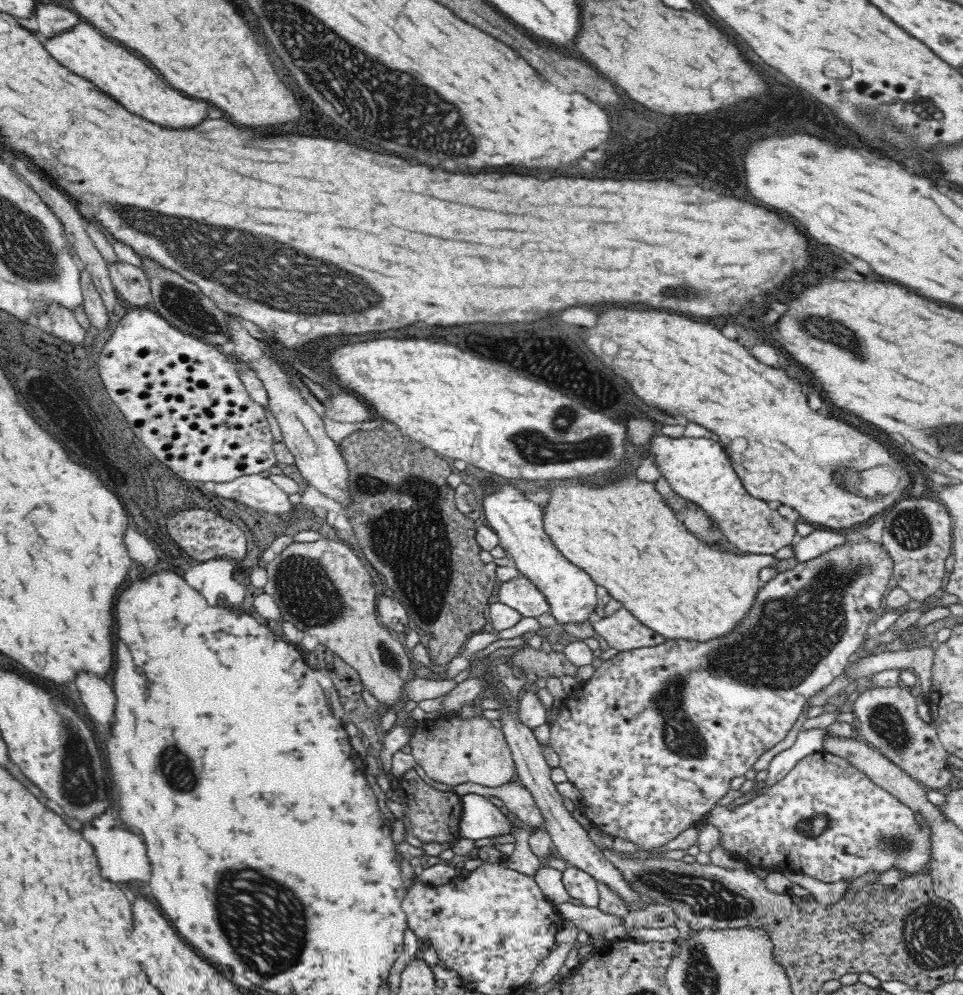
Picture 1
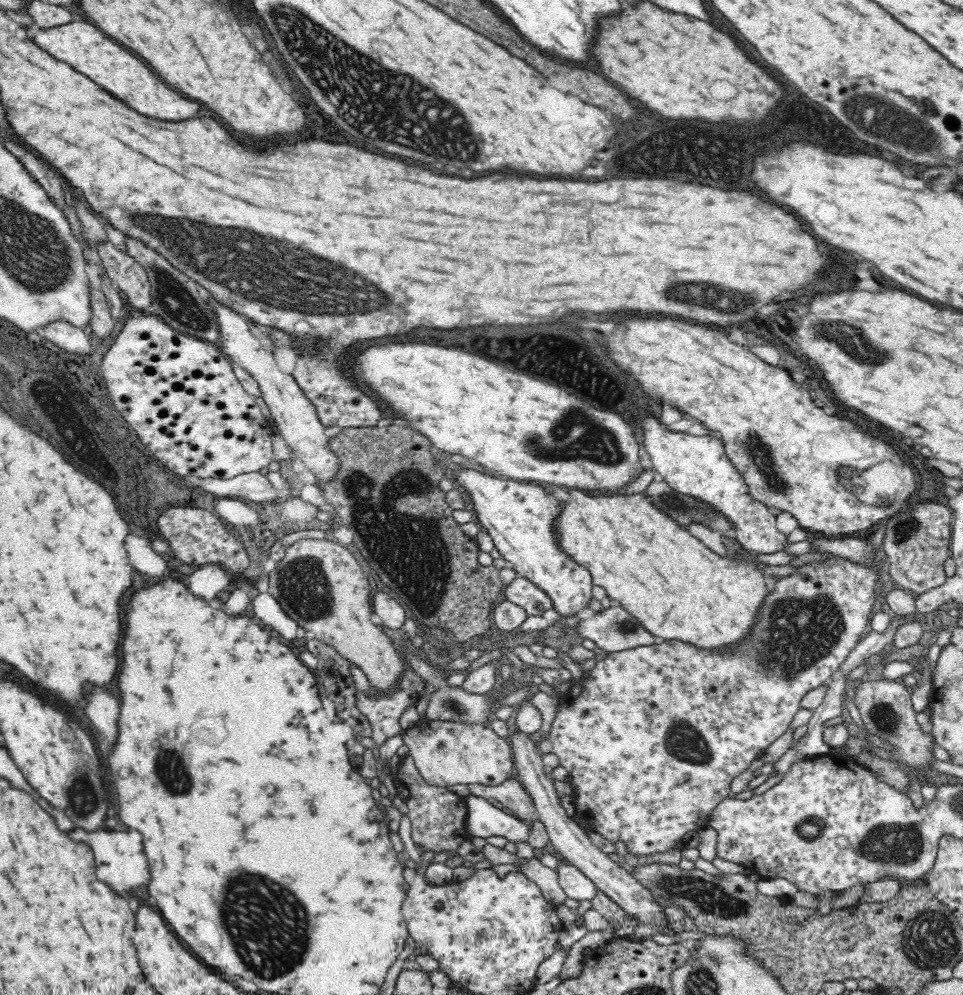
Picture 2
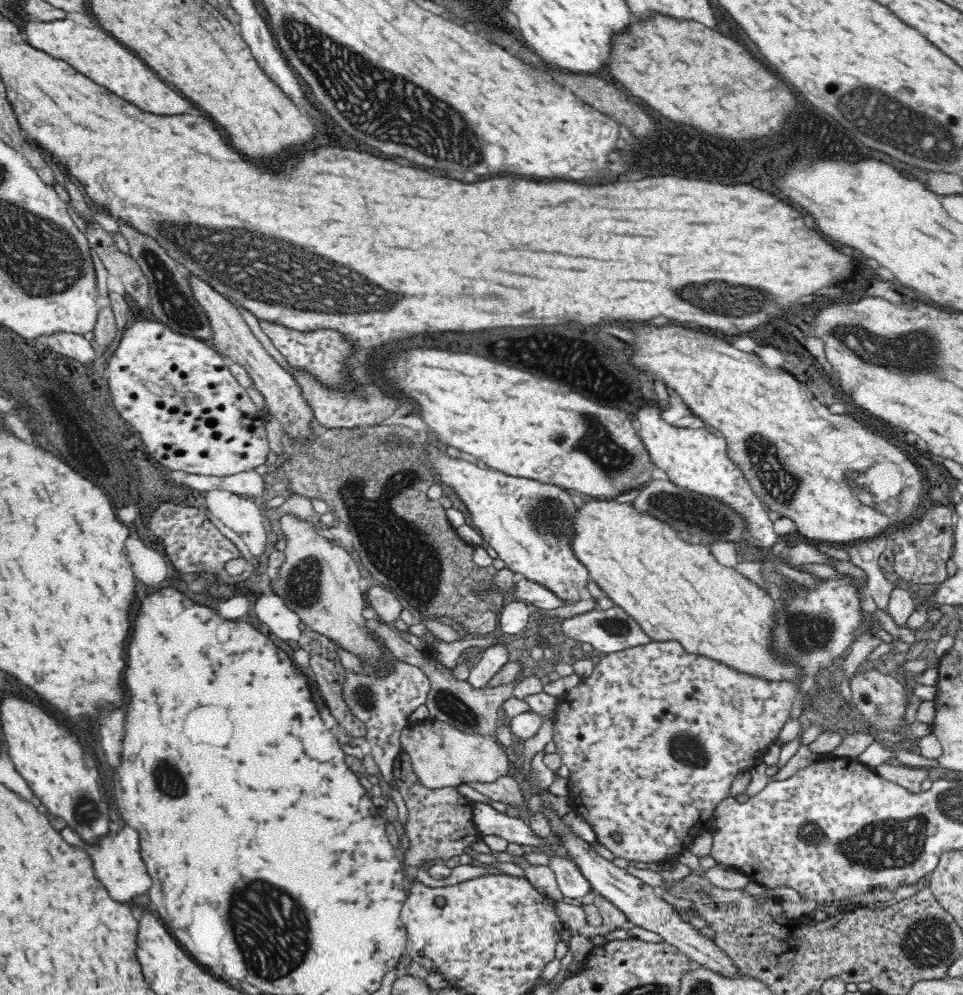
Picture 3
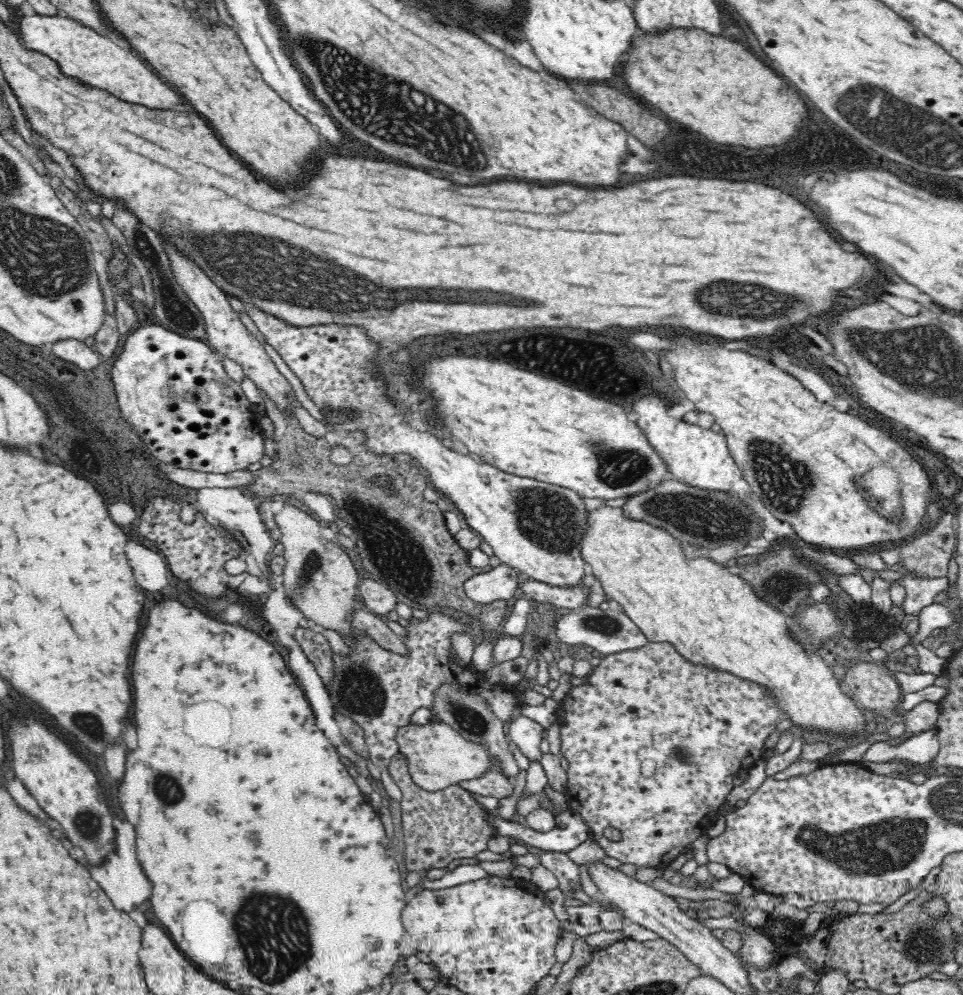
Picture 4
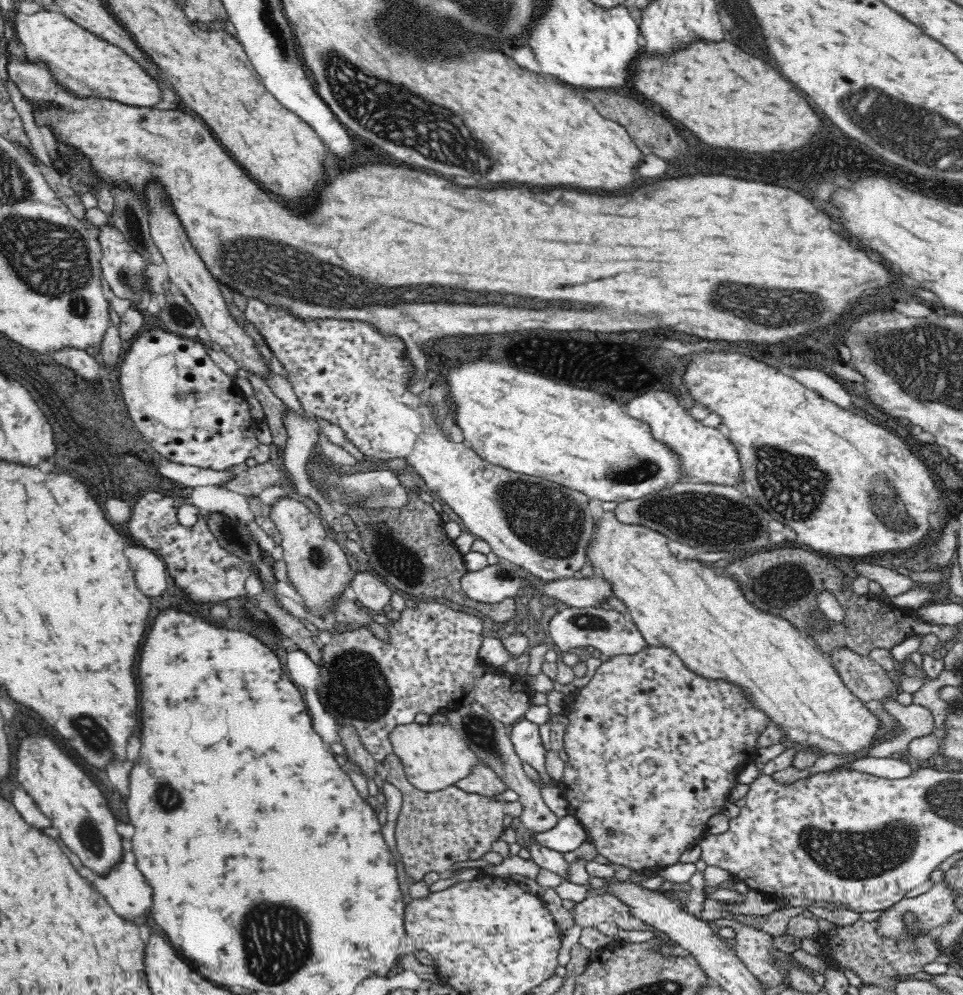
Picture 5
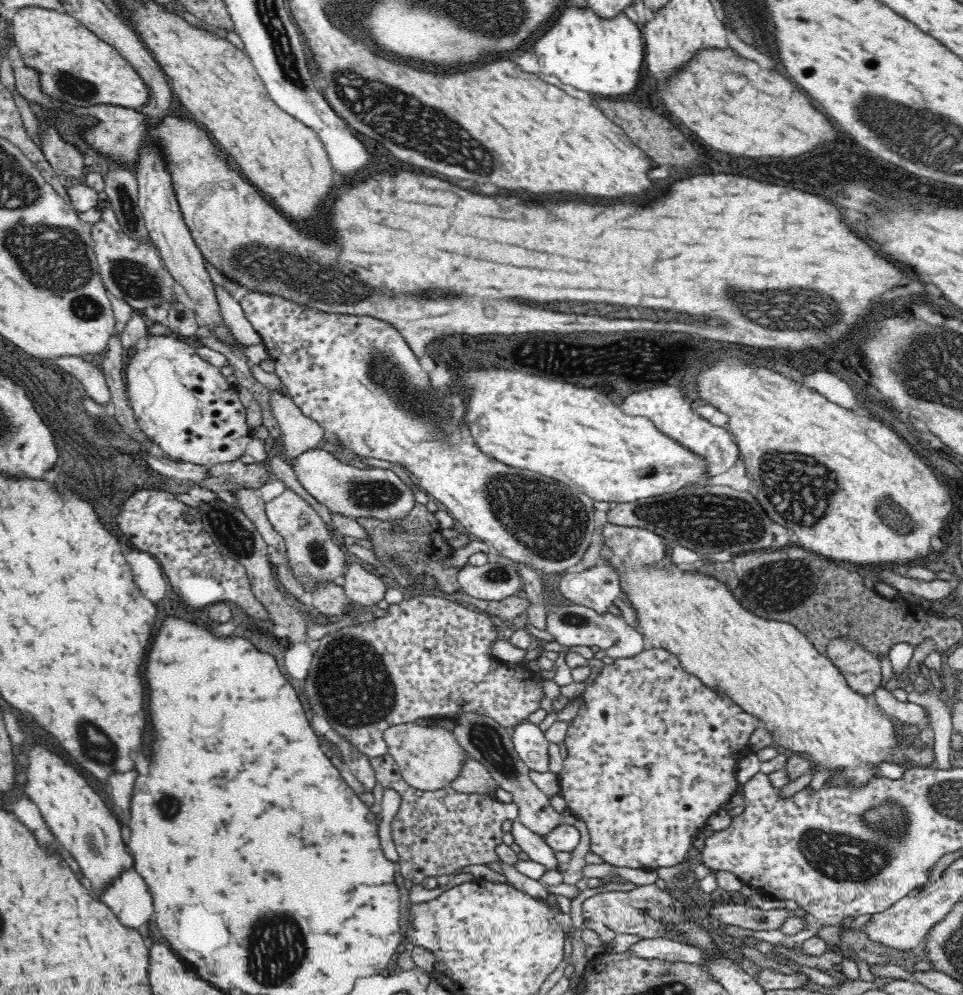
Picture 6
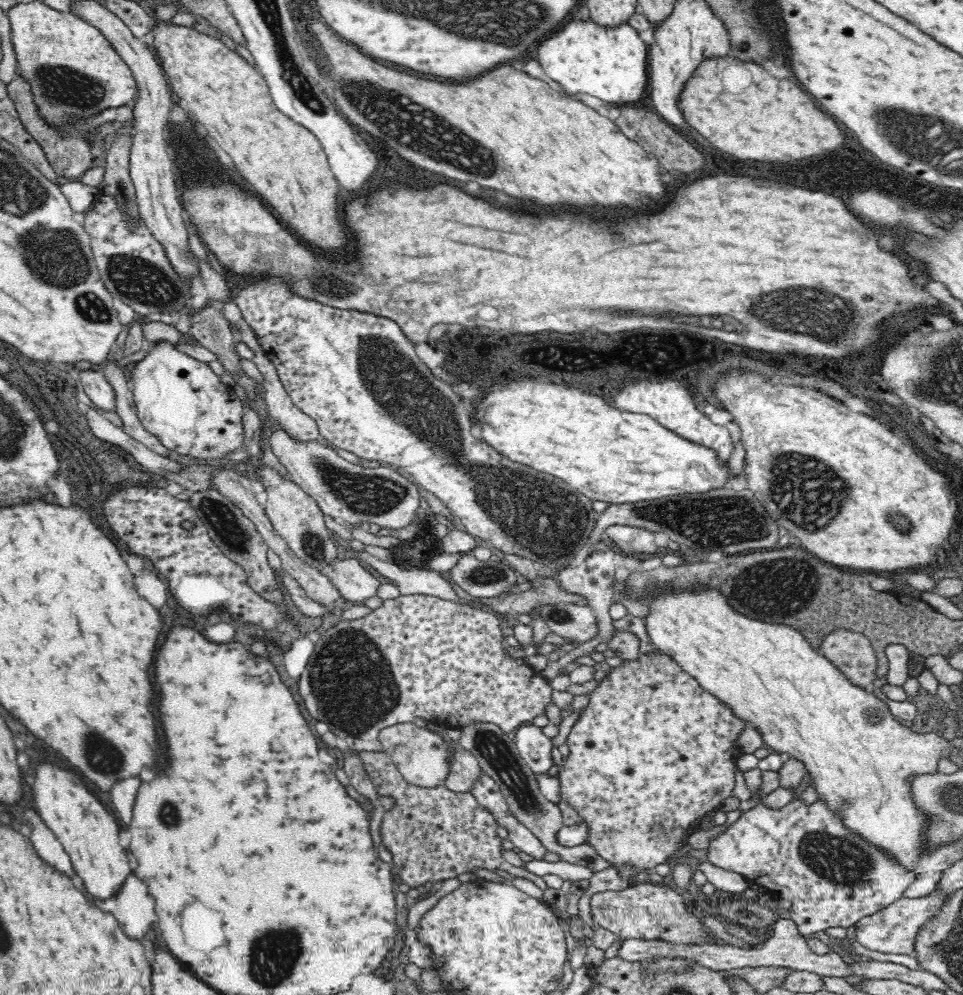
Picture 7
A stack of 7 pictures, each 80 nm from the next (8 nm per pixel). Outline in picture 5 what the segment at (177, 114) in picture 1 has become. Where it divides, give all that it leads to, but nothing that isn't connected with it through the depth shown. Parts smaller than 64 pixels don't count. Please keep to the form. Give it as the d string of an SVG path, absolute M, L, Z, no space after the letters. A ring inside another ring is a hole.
M46 11L26 14L17 12L14 18L15 34L24 45L26 61L30 63L44 63L54 79L54 83L72 93L78 99L98 97L120 102L134 108L150 108L162 102L162 91L158 83L131 56L126 55L122 49L102 40L98 35L81 27L77 22L70 20L64 13Z

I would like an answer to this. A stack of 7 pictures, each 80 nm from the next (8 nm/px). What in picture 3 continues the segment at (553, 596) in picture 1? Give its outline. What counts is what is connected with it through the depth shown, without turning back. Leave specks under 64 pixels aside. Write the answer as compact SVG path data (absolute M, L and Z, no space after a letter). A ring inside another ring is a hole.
M432 441L428 442L424 452L427 453L428 461L435 468L437 483L446 484L454 491L466 506L472 524L480 530L482 538L494 548L497 558L503 560L506 567L518 574L518 577L526 577L545 586L565 604L580 601L580 592L586 586L590 576L589 570L580 562L570 546L574 534L573 515L579 506L576 505L567 489L537 480L505 475L493 468L454 458L440 450L439 446Z

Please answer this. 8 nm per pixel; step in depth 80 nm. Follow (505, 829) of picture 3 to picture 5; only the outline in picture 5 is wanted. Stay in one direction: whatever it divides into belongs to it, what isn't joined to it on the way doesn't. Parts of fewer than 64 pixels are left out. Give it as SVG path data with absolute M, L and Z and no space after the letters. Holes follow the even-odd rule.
M571 815L562 818L557 826L548 832L534 833L534 840L538 844L562 854L577 850L587 839L584 828Z

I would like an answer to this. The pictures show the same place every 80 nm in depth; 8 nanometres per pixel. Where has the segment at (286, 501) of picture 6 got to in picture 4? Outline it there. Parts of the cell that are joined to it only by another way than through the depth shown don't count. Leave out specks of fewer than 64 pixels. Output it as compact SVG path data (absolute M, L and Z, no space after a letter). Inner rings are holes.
M287 503L283 508L272 515L278 528L280 529L279 542L283 544L283 557L286 564L283 570L284 586L287 589L285 594L288 595L294 602L295 606L308 620L314 620L320 626L328 626L330 630L340 632L344 638L352 636L352 626L350 626L350 614L354 610L354 592L359 590L358 587L358 572L354 570L354 564L350 562L348 554L344 554L342 548L336 546L332 548L333 541L329 541L322 536L322 522L316 520L310 512L300 510L297 506Z

